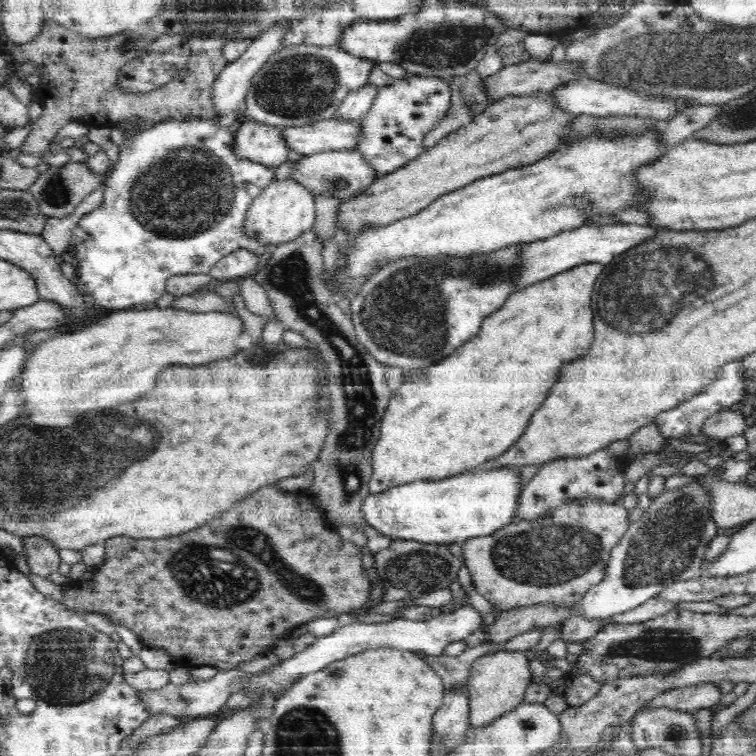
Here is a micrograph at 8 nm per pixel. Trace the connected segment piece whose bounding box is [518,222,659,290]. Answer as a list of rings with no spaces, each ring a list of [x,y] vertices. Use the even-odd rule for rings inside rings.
[[[590,222],[575,230],[568,230],[544,241],[535,241],[526,248],[526,260],[523,262],[523,272],[519,276],[519,290],[570,270],[575,266],[586,263],[600,263],[606,265],[636,246],[647,244],[659,236],[658,229],[640,224],[606,224],[599,226]]]

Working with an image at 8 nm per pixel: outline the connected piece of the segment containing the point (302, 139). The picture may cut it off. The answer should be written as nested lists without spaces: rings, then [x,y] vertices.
[[[334,118],[302,127],[284,127],[282,141],[289,150],[309,156],[325,151],[352,150],[361,136],[361,122]]]

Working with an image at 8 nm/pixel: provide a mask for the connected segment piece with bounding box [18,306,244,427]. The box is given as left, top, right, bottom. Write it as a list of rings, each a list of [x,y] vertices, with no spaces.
[[[155,307],[111,310],[100,320],[70,334],[56,334],[40,342],[27,358],[21,370],[19,383],[24,395],[20,414],[32,416],[38,426],[73,426],[80,414],[98,408],[110,408],[124,400],[134,400],[146,394],[156,384],[156,376],[170,365],[203,365],[222,358],[232,358],[239,352],[236,338],[244,332],[244,320],[235,313],[188,312],[186,310]]]

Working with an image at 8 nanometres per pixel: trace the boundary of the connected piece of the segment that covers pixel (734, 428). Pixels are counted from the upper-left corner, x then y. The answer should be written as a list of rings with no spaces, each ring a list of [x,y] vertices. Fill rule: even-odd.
[[[728,408],[707,418],[704,426],[701,426],[701,433],[708,438],[722,442],[726,438],[743,434],[746,428],[746,416],[742,415],[740,409],[733,411]]]

